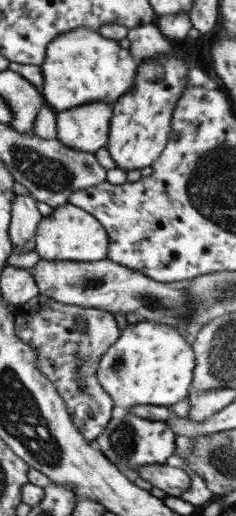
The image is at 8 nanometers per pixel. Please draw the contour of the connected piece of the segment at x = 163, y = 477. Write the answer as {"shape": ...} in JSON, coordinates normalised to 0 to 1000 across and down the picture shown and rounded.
{"shape":[[[708,897],[589,903],[576,911],[597,926],[725,961],[767,961],[809,938],[801,917]]]}

